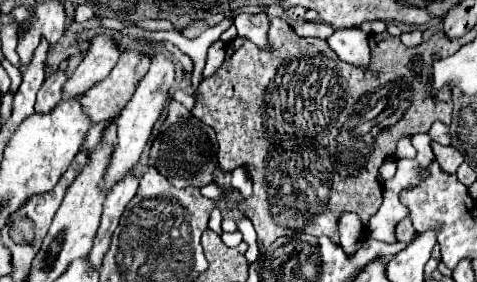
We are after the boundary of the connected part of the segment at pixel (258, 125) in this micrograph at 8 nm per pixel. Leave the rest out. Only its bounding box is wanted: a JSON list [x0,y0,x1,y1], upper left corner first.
[191,18,453,254]

